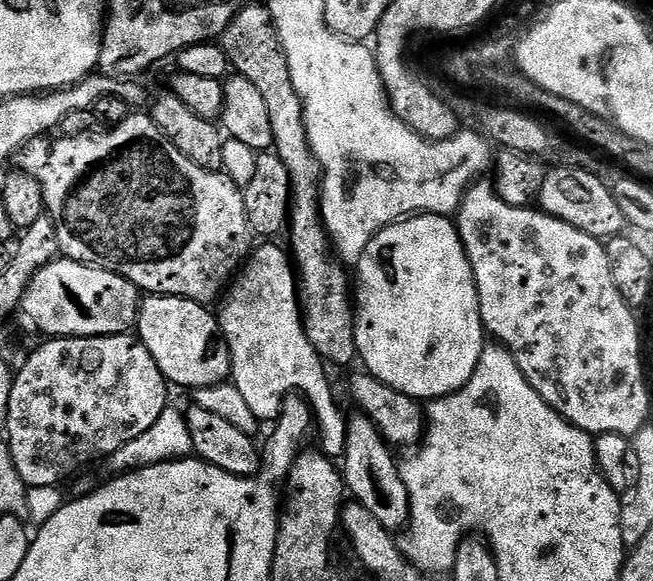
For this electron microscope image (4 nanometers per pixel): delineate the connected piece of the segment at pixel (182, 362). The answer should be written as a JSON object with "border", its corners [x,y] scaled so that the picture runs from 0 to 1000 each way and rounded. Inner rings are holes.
{"border":[[[228,508],[214,525],[211,546],[211,583],[230,602],[236,623],[242,623],[242,637],[248,637],[251,652],[259,663],[299,671],[342,661],[354,649],[355,618],[349,608],[349,590],[337,575],[337,552],[329,542],[319,539],[314,525],[296,516],[280,516],[277,509]]]}

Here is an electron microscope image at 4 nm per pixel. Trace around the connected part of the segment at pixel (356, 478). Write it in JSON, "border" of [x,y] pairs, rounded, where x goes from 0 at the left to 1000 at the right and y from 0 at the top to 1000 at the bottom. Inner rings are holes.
{"border":[[[545,713],[533,723],[530,740],[530,775],[524,787],[527,838],[538,859],[547,867],[560,871],[585,905],[597,912],[613,912],[623,904],[628,885],[628,857],[614,800],[606,799],[597,769],[579,733],[565,716]],[[608,909],[608,910],[606,910]]]}

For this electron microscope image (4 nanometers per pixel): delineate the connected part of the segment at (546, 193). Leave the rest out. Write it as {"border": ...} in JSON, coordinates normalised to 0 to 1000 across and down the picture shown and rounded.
{"border":[[[881,286],[841,291],[835,298],[824,351],[828,363],[841,372],[890,394],[893,401],[917,413],[933,413],[939,406],[951,404],[962,389],[953,360],[946,356],[939,325],[919,313],[907,296]]]}

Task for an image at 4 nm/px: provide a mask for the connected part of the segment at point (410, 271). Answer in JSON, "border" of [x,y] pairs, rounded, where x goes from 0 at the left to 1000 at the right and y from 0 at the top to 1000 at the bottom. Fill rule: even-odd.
{"border":[[[657,365],[639,368],[599,386],[585,394],[560,423],[554,444],[542,456],[542,535],[545,539],[545,611],[550,625],[559,627],[562,645],[571,647],[574,654],[583,654],[591,664],[622,678],[639,692],[660,692],[695,678],[720,657],[726,637],[735,621],[735,611],[744,597],[744,573],[741,556],[735,551],[735,522],[732,520],[732,499],[726,485],[726,472],[720,451],[711,435],[704,398],[698,394],[697,384],[685,372],[666,372]]]}

